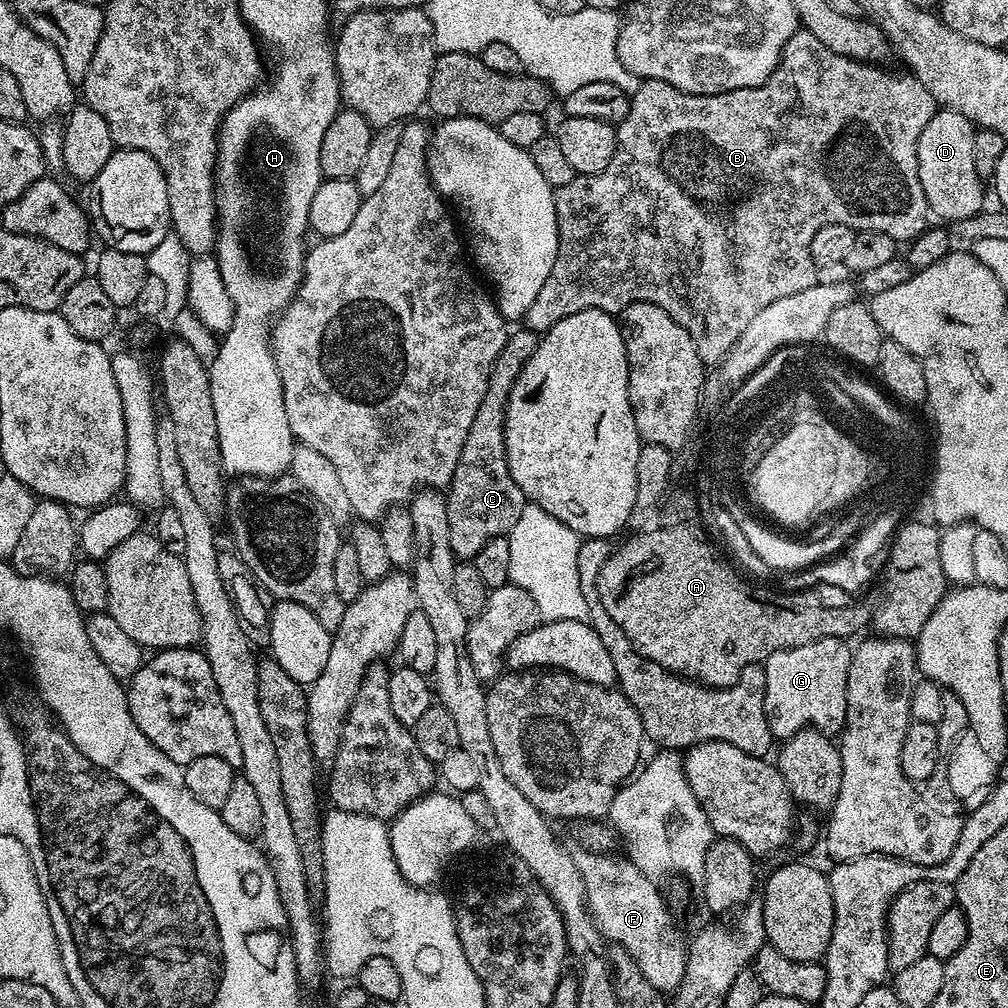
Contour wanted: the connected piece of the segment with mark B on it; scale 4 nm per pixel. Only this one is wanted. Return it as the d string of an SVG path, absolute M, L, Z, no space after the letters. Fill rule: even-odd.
M798 30L786 42L784 52L780 56L780 65L772 71L770 78L757 88L730 90L717 96L699 96L698 94L686 94L666 82L641 80L638 90L634 90L630 94L630 110L626 114L626 118L622 118L622 122L616 125L616 149L614 150L614 158L610 158L610 166L606 166L606 170L602 170L602 174L577 175L566 186L555 189L556 221L558 222L558 238L560 239L558 254L554 258L554 270L550 270L550 278L546 278L542 290L538 290L538 298L534 298L530 310L526 310L522 321L523 327L529 328L532 333L543 334L550 331L558 322L562 322L562 318L566 318L570 314L578 314L582 310L603 310L604 312L620 314L623 313L626 306L630 306L636 300L645 300L654 306L662 306L662 310L666 310L666 314L670 314L670 318L674 318L674 322L678 322L678 326L682 326L682 330L686 330L686 334L690 334L690 338L694 338L694 350L698 350L698 358L702 358L702 362L706 366L719 365L734 346L734 342L738 342L742 330L746 330L746 326L750 326L750 321L761 310L766 310L766 306L770 306L770 302L778 302L778 298L786 298L789 294L798 294L798 290L806 290L817 283L817 266L810 254L810 242L814 242L814 234L818 234L818 230L822 230L822 226L845 224L856 232L881 232L882 234L890 234L890 238L894 238L898 242L911 242L919 232L923 232L930 224L926 194L922 194L922 182L918 182L918 138L922 134L922 130L926 130L926 122L930 122L930 118L938 111L938 105L935 98L930 94L930 90L925 88L919 86L888 88L888 80L884 77L882 69L883 67L880 66L862 64L859 60L851 60L842 54L834 54L834 50L826 50L826 46L822 46L822 42L818 42L818 38L814 38L814 34Z

